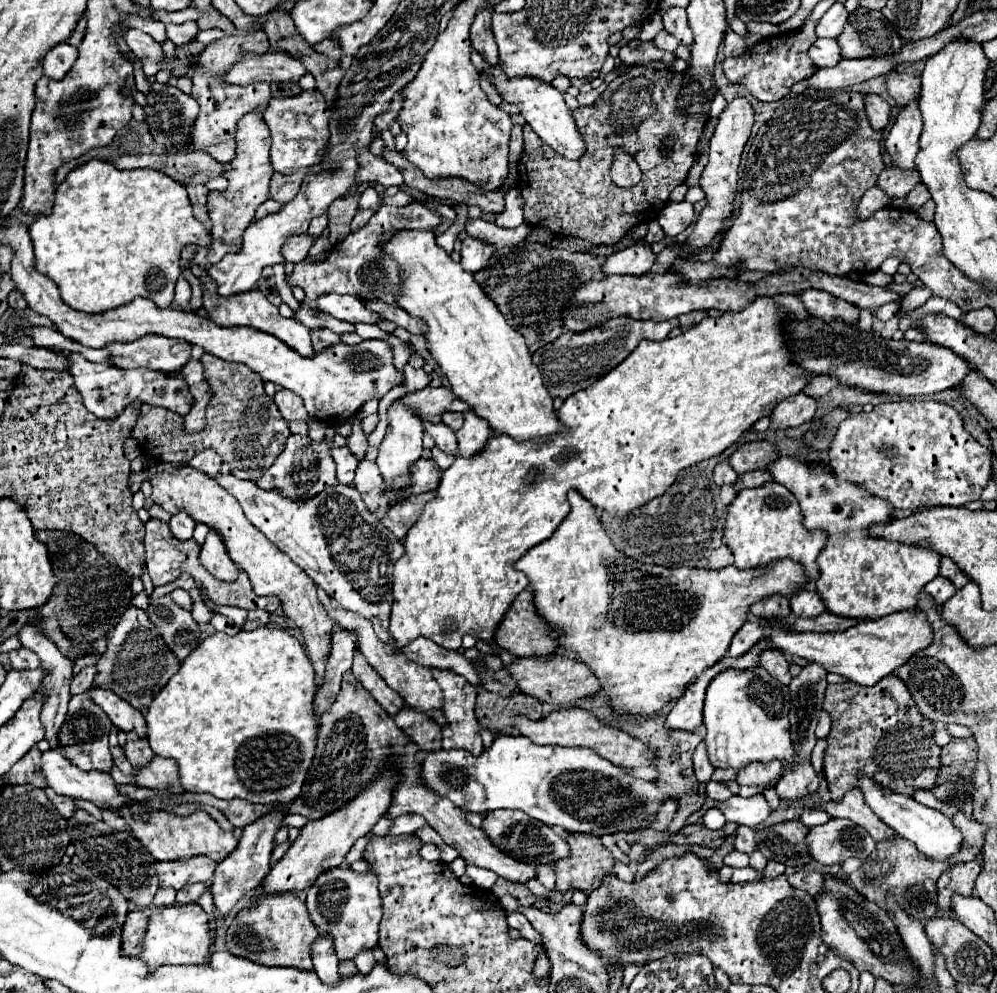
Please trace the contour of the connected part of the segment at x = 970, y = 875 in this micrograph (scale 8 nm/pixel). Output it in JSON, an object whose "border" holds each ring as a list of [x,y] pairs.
{"border":[[[977,861],[959,863],[957,867],[951,867],[949,871],[945,871],[937,881],[939,911],[943,911],[943,913],[951,911],[953,895],[965,895],[965,897],[973,895],[973,887],[975,887],[975,879],[977,879],[979,871],[981,871],[981,867]]]}

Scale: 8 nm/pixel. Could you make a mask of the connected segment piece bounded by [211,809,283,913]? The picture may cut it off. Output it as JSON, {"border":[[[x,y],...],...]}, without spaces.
{"border":[[[277,809],[275,813],[269,813],[261,819],[257,819],[255,823],[243,827],[243,833],[241,833],[241,839],[239,839],[239,845],[237,849],[217,865],[215,869],[215,875],[213,875],[213,885],[211,885],[211,893],[213,893],[213,899],[215,899],[215,909],[219,913],[229,913],[231,907],[251,889],[259,887],[261,881],[265,879],[265,875],[269,873],[269,859],[271,859],[271,851],[275,847],[275,833],[279,829],[283,821],[283,811]]]}

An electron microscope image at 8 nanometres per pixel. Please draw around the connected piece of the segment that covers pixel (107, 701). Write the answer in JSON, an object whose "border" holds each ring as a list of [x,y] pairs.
{"border":[[[93,687],[89,691],[91,699],[109,715],[111,723],[121,731],[137,731],[141,739],[147,739],[147,723],[145,715],[133,709],[127,701],[119,699],[113,691],[105,691],[101,687]]]}

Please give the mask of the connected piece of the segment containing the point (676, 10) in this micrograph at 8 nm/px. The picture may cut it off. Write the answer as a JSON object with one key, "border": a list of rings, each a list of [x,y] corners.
{"border":[[[671,7],[669,11],[665,11],[663,23],[665,23],[665,31],[669,31],[673,37],[677,37],[677,41],[681,45],[693,43],[693,33],[687,25],[687,15],[681,7]]]}

